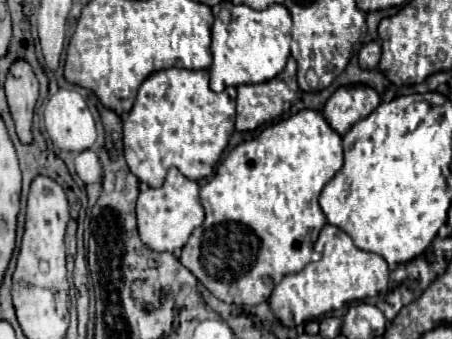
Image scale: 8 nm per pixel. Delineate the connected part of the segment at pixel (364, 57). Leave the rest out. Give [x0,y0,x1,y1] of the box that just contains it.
[359,42,381,70]

